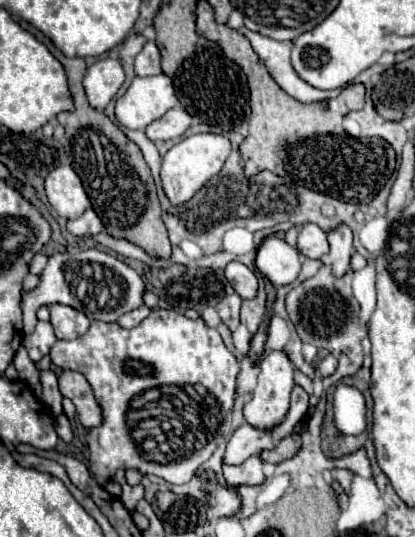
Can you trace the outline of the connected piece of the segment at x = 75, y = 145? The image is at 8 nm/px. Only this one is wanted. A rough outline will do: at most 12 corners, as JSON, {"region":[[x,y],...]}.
{"region":[[84,58],[62,62],[76,110],[62,144],[106,230],[170,258],[140,148],[90,106]]}

